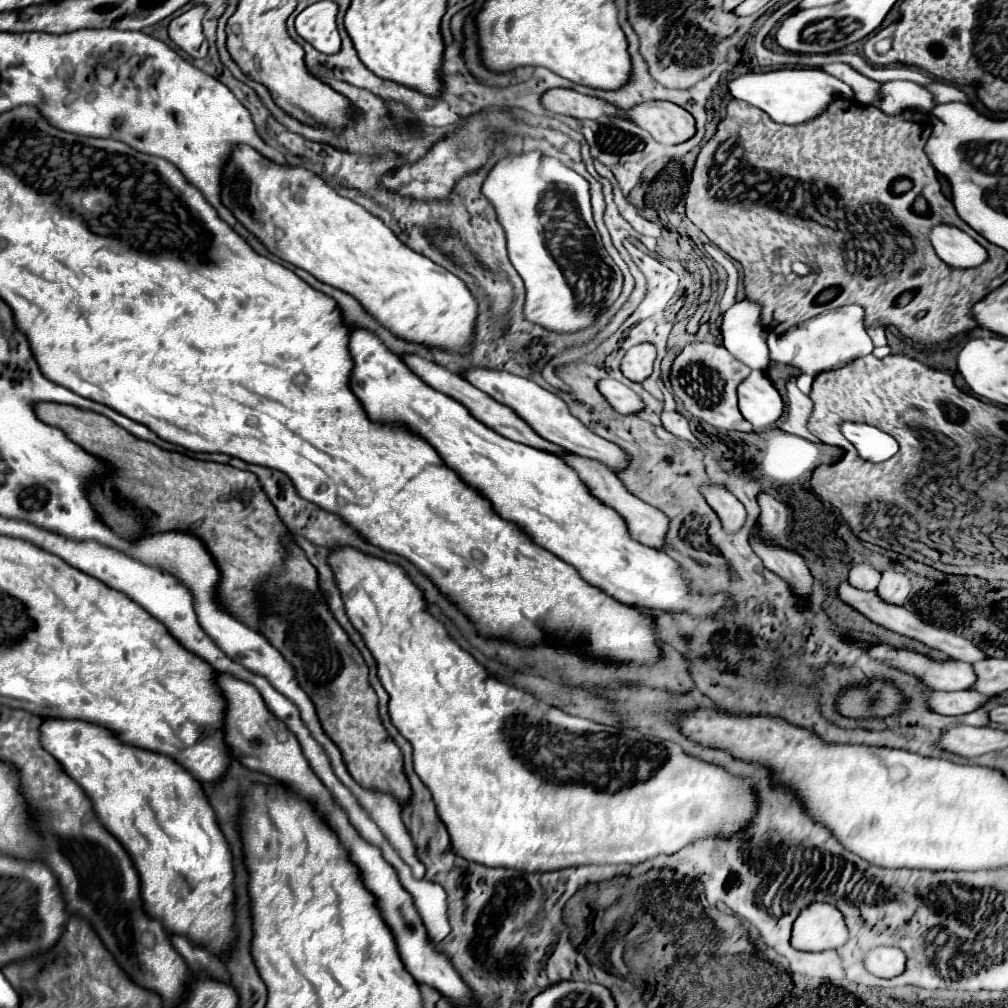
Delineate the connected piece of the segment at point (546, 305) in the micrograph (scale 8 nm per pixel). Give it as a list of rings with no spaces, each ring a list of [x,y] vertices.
[[[531,151],[497,163],[483,183],[483,195],[497,209],[499,223],[507,235],[509,259],[525,283],[525,319],[553,333],[577,333],[595,325],[599,313],[609,309],[621,295],[623,275],[607,251],[603,251],[601,237],[591,217],[589,183],[557,159]]]

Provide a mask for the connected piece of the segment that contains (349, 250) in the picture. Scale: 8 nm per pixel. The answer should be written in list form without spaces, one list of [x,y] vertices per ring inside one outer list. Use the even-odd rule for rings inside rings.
[[[241,145],[233,151],[223,175],[225,181],[221,199],[225,207],[229,207],[237,221],[241,221],[273,255],[311,273],[315,279],[349,293],[371,317],[377,317],[377,323],[385,325],[385,329],[389,329],[403,341],[457,355],[471,353],[475,343],[477,299],[459,277],[403,245],[379,217],[371,215],[361,205],[337,195],[313,171],[305,167],[275,165],[247,145]],[[275,227],[281,227],[285,231],[285,237],[279,241],[275,237]]]

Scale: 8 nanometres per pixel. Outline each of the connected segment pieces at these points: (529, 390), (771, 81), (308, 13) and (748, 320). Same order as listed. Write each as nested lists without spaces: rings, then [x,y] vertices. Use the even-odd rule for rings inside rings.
[[[471,369],[465,373],[465,377],[481,391],[485,391],[489,397],[493,397],[495,401],[499,401],[501,405],[511,407],[537,435],[541,435],[543,439],[567,449],[569,453],[577,453],[581,457],[589,457],[593,461],[601,461],[607,469],[611,469],[615,475],[619,475],[621,471],[625,471],[631,463],[631,457],[627,455],[625,449],[621,449],[619,445],[605,441],[603,437],[595,435],[593,431],[589,431],[577,417],[573,417],[565,405],[565,401],[561,401],[557,395],[545,391],[543,387],[539,387],[537,383],[533,383],[531,379],[523,379],[505,371],[489,371],[489,369]]]
[[[779,69],[769,73],[749,73],[733,79],[729,83],[729,91],[735,99],[765,111],[775,123],[787,125],[799,125],[817,119],[837,97],[853,99],[853,91],[847,83],[819,69]]]
[[[319,1],[297,15],[295,29],[317,51],[333,55],[341,51],[341,37],[335,17],[337,5],[333,1]]]
[[[753,299],[735,303],[725,315],[721,325],[723,347],[751,369],[765,371],[769,367],[769,347],[761,325],[761,305]]]

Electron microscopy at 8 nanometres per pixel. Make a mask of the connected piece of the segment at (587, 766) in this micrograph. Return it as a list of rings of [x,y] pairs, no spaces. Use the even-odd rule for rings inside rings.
[[[335,549],[329,557],[329,563],[335,571],[337,585],[345,603],[345,611],[353,627],[363,635],[365,645],[373,653],[377,665],[379,665],[379,679],[389,693],[389,715],[393,725],[399,729],[399,733],[413,745],[413,765],[415,773],[421,777],[421,781],[427,785],[427,789],[433,795],[433,801],[437,805],[437,813],[441,821],[445,823],[453,851],[465,857],[467,861],[475,861],[487,867],[509,867],[519,871],[557,871],[565,867],[577,867],[577,865],[641,865],[649,859],[655,859],[659,855],[675,855],[687,845],[695,845],[707,837],[719,837],[719,839],[731,839],[751,827],[751,821],[757,817],[761,803],[755,789],[755,783],[751,777],[737,777],[733,773],[727,773],[725,769],[707,763],[703,759],[691,757],[685,751],[681,751],[679,745],[669,741],[653,741],[645,737],[643,733],[635,729],[617,729],[599,725],[587,719],[579,719],[573,715],[563,713],[557,707],[545,705],[533,695],[527,695],[525,691],[519,691],[515,687],[509,687],[493,677],[487,675],[485,667],[481,667],[467,651],[463,651],[445,631],[445,627],[435,621],[425,611],[425,599],[423,593],[411,583],[411,579],[405,575],[405,571],[399,565],[387,563],[377,557],[369,557],[359,553],[357,549]]]

